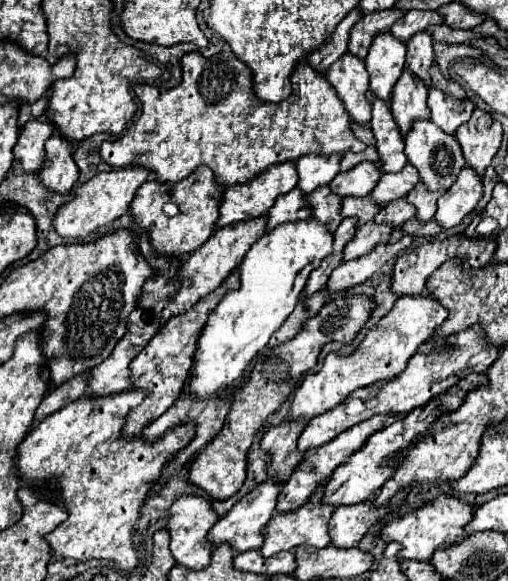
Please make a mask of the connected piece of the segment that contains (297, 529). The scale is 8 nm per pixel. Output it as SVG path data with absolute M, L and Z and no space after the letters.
M319 485L319 493L315 493L315 497L311 497L311 501L307 501L307 505L301 505L299 509L295 509L291 513L279 513L279 511L273 513L273 517L265 529L265 543L261 547L263 557L273 557L281 551L289 551L299 545L313 545L313 547L321 549L331 543L327 525L329 525L329 519L331 519L335 507L323 505L323 501L319 501L319 497L323 497L323 485Z

